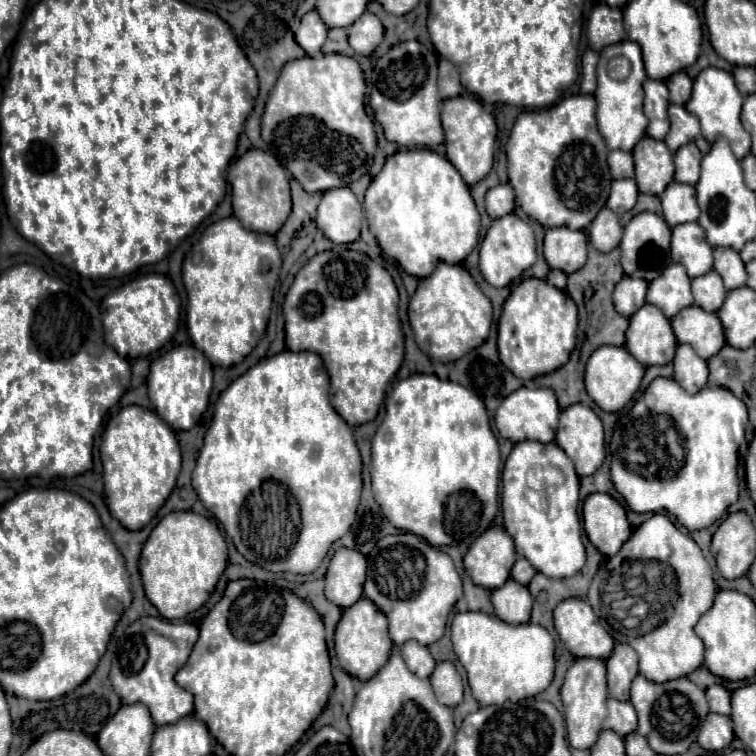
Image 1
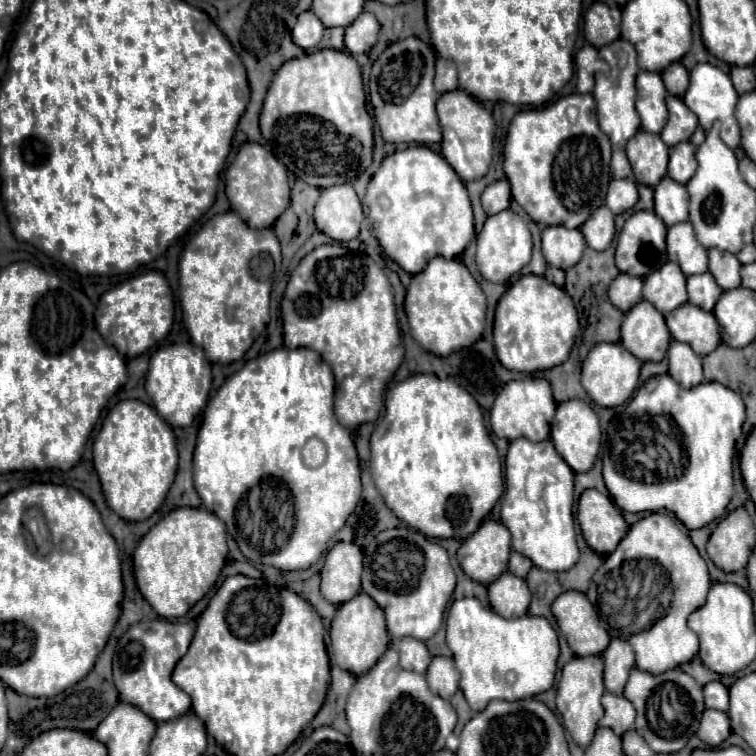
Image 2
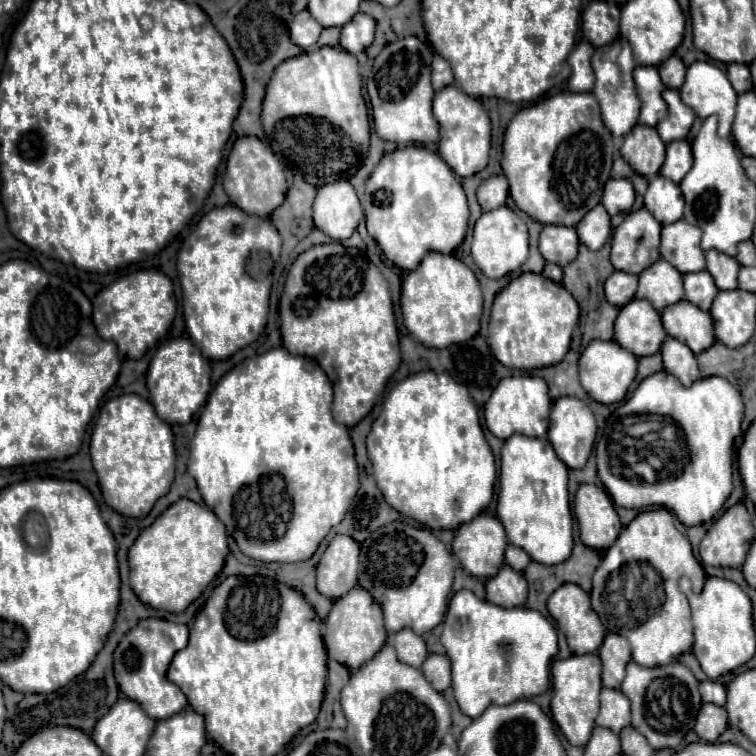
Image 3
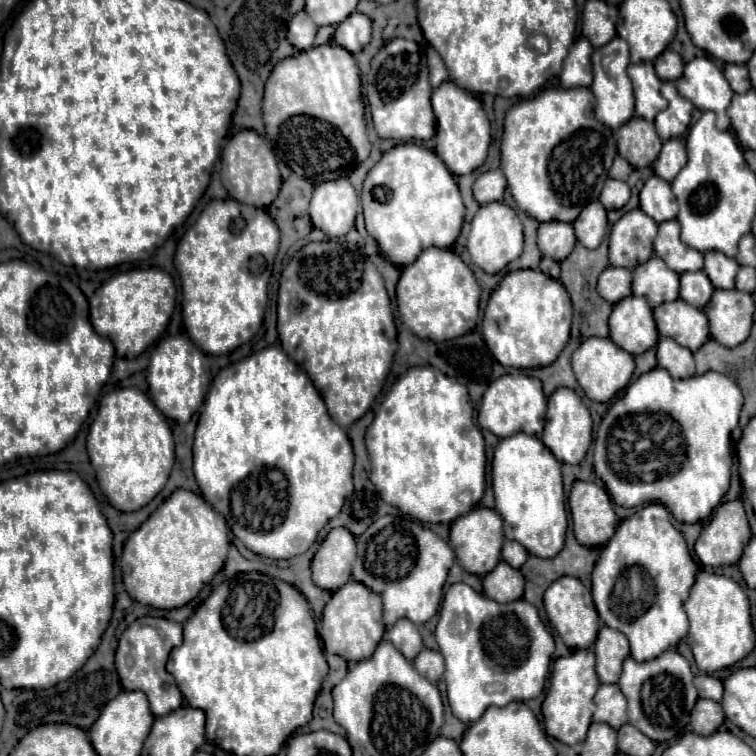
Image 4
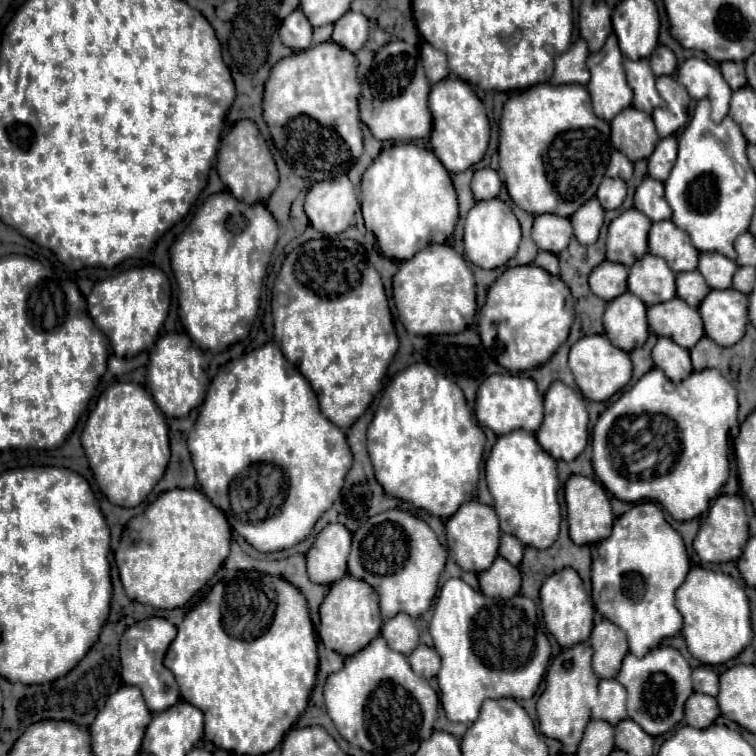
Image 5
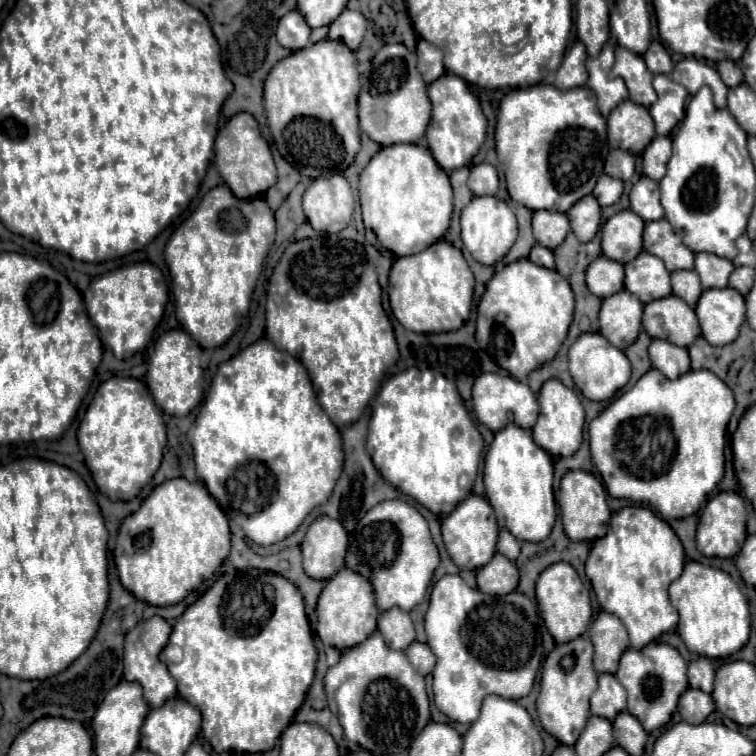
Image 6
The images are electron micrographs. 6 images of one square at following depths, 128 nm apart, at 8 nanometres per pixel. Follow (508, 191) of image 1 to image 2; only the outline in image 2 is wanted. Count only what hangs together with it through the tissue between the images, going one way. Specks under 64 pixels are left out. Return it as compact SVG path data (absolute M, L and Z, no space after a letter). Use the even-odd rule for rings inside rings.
M508 180L492 182L482 194L484 212L490 216L490 214L498 214L498 212L506 210L508 206L510 206L510 184L508 184Z

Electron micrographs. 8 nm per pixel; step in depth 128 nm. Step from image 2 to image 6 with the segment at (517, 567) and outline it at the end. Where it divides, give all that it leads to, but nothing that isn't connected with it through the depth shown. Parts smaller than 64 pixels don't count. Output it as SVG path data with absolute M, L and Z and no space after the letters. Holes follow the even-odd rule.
M500 530L500 538L498 538L498 552L508 556L508 560L516 560L520 554L520 540L516 540L508 530Z

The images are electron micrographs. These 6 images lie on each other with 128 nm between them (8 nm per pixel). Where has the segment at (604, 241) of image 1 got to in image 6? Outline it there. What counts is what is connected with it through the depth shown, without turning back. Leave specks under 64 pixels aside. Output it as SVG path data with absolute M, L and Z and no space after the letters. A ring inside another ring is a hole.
M584 196L584 200L574 204L566 214L572 224L572 232L580 242L588 242L596 236L600 228L600 204L596 204L594 196Z

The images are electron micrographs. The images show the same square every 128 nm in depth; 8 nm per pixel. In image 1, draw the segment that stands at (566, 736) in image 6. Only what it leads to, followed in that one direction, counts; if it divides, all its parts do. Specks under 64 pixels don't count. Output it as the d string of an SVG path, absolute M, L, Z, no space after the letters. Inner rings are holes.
M578 658L574 664L568 668L564 686L560 690L562 694L562 704L564 704L564 714L566 714L566 730L568 730L568 742L572 748L592 748L600 730L602 730L602 720L606 718L606 698L608 698L608 688L606 688L606 664L604 660L598 658Z

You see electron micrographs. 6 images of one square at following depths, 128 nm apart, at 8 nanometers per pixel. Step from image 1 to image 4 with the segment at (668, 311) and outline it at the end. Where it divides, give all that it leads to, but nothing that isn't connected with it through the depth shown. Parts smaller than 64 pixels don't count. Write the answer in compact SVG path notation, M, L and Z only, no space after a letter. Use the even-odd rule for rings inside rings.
M652 256L652 260L640 264L640 268L634 268L632 294L644 296L652 304L652 308L676 300L678 290L680 276L672 272L658 256Z

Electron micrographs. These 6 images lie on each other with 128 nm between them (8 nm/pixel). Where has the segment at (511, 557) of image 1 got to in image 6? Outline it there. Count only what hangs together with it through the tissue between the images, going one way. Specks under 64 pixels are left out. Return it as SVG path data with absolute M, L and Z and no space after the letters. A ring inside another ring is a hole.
M470 494L464 502L458 504L458 508L446 516L442 522L442 538L446 544L446 550L454 564L464 570L478 570L484 564L490 562L490 558L496 552L496 542L498 542L498 522L492 512L492 506L486 498Z

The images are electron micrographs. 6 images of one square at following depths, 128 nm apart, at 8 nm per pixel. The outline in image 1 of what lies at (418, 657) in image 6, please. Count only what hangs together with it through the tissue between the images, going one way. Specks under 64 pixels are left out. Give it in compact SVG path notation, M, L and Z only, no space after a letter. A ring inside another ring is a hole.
M438 662L436 670L430 676L430 682L432 682L434 694L440 700L440 704L454 708L462 702L464 684L462 684L462 676L458 674L452 662Z

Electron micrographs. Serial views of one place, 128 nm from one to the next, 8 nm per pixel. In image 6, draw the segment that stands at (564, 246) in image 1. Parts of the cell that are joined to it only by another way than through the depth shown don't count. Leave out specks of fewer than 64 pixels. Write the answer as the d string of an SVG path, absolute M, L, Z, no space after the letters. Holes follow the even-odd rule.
M540 210L540 212L534 212L532 228L534 228L536 242L554 250L564 242L566 234L570 232L570 222L568 222L568 216L562 212Z

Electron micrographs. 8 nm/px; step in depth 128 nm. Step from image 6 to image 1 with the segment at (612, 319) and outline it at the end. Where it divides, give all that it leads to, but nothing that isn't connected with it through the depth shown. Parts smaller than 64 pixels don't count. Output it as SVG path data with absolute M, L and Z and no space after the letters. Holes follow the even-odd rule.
M644 304L638 312L630 316L630 328L626 332L626 350L642 364L642 366L664 366L670 364L676 354L676 336L668 318L652 304Z

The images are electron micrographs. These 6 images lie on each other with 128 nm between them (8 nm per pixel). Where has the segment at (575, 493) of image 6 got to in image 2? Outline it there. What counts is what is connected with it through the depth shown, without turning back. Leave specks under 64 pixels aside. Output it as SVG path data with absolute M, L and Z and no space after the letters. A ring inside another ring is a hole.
M584 490L578 502L578 522L588 546L598 554L610 554L628 532L628 524L610 496Z

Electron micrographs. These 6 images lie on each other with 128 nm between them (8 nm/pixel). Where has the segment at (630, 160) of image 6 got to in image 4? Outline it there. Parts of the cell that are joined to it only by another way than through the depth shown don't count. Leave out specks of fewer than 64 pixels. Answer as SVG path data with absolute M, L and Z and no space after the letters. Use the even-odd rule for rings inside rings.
M616 156L616 160L614 160L608 176L610 178L616 178L616 180L628 180L630 172L632 172L632 166L622 156Z

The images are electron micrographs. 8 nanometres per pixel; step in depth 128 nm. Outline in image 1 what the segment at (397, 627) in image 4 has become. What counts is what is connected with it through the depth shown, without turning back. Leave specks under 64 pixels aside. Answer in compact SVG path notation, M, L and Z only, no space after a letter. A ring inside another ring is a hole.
M410 640L400 648L400 654L404 656L404 662L408 664L408 670L414 672L420 678L430 678L430 674L436 668L436 660L430 656L428 648Z

